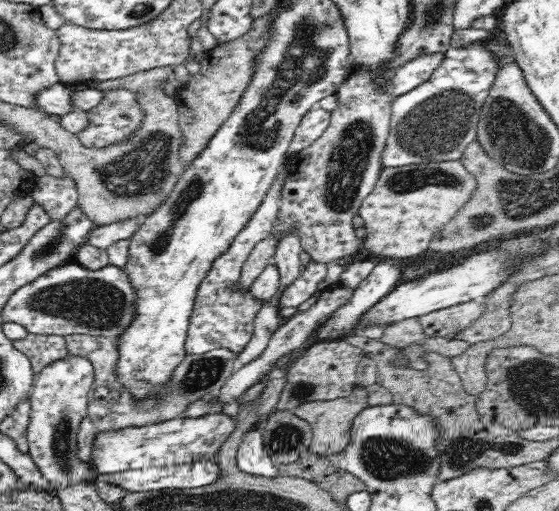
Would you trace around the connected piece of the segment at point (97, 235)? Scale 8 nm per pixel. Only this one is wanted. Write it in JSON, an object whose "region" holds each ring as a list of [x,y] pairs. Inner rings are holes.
{"region":[[[133,217],[107,225],[97,226],[89,232],[87,243],[101,249],[106,249],[112,243],[123,239],[130,239],[140,228],[145,218],[146,217]]]}

